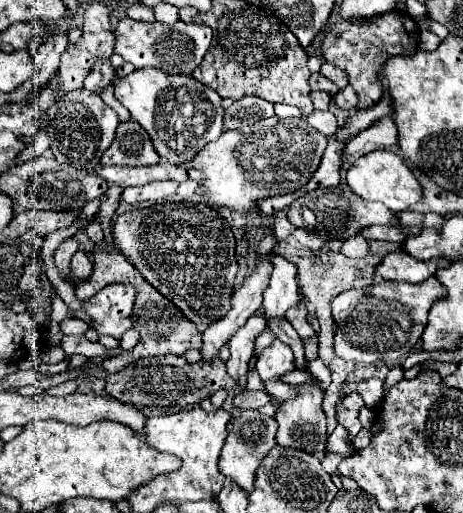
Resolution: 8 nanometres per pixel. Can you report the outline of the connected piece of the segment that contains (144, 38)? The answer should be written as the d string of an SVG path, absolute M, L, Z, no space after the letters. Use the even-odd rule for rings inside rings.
M120 19L114 25L114 53L118 53L124 61L132 63L136 69L144 67L156 67L162 69L164 73L182 73L182 75L192 75L192 71L202 63L210 41L212 41L212 31L208 25L198 25L198 23L184 23L176 21L174 25L166 23L142 23L134 19Z

